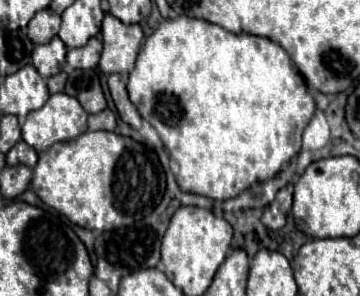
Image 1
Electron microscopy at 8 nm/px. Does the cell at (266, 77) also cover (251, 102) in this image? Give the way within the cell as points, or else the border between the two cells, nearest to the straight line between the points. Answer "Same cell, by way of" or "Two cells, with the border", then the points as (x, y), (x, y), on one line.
Same cell, by way of (258, 90)

